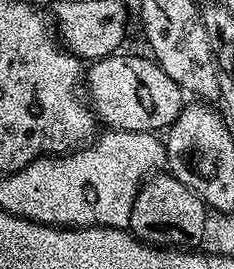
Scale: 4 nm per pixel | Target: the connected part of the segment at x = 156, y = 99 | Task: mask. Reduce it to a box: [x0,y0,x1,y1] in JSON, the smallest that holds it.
[86,54,186,134]

